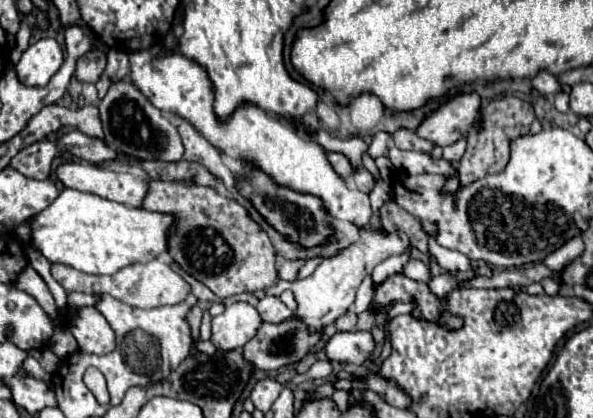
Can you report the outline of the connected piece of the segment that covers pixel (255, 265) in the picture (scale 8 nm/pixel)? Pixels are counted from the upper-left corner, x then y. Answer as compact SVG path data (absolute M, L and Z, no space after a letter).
M148 180L148 192L140 208L150 212L170 214L174 218L172 230L168 234L168 254L184 272L194 276L198 282L206 284L218 298L228 298L242 292L260 292L278 280L276 264L274 264L276 254L270 238L248 216L246 208L242 208L236 200L218 194L218 190L190 182L186 184L186 182L170 182L170 180Z

